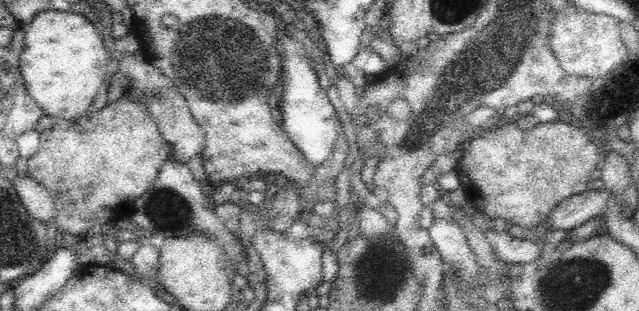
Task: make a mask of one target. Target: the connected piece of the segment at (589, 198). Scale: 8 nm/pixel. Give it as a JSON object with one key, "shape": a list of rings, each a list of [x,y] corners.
{"shape":[[[594,188],[572,195],[552,209],[546,220],[548,228],[570,231],[593,218],[600,218],[610,197],[608,190]]]}

